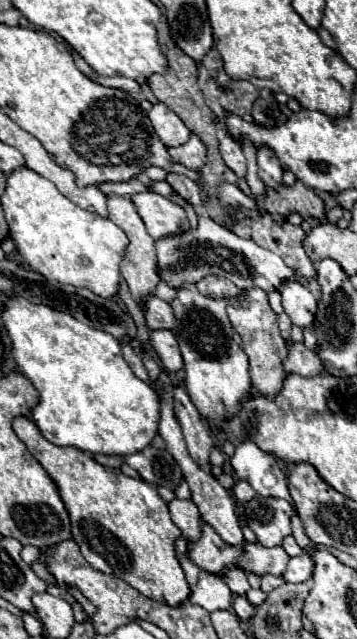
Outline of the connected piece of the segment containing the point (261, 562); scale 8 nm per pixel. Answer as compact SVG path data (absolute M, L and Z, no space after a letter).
M202 522L202 534L200 534L200 538L196 542L188 544L188 558L200 570L210 572L210 574L218 574L218 576L222 576L226 568L240 568L244 572L254 572L258 576L264 576L264 574L284 574L286 564L290 560L290 556L286 556L286 552L280 546L266 548L260 542L248 542L248 540L244 540L242 546L226 544L208 522Z

